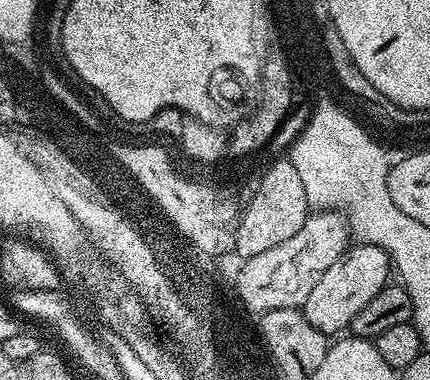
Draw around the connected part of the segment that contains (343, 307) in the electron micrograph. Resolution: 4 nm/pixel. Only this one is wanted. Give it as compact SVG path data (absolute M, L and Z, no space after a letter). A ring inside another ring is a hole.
M356 244L339 258L326 272L322 272L322 280L310 288L310 296L306 296L303 312L306 320L318 328L318 332L329 336L339 335L352 325L354 316L378 296L385 286L389 285L390 259L388 251L381 246ZM339 330L344 330L340 331ZM336 334L336 335L335 335Z

